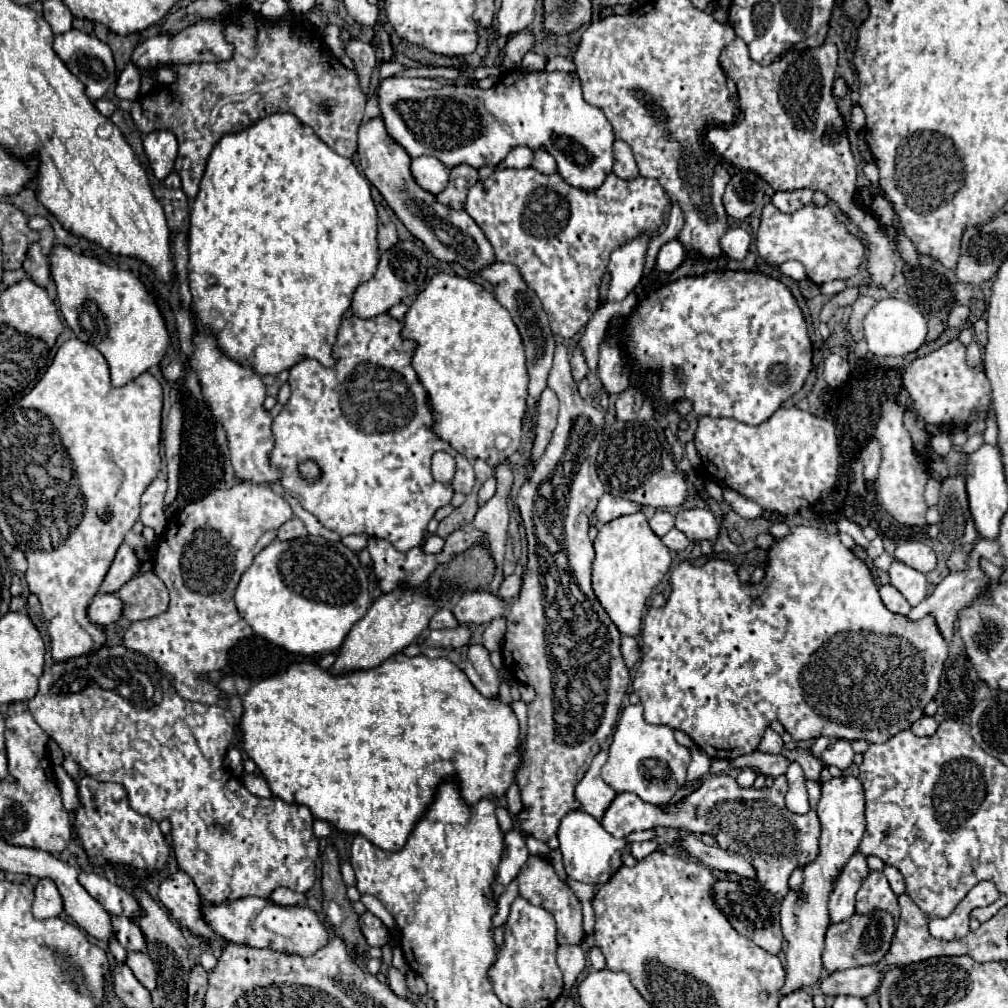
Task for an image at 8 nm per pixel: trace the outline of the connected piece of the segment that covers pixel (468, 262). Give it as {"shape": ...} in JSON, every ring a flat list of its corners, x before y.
{"shape":[[381,118,369,120,359,128,359,162,369,178,369,182,381,192,385,202,393,208,397,218,405,224,405,228,425,244,425,248,441,262,459,262,469,272,479,272,485,266,491,266,495,260,493,246,485,238,483,230,475,224,475,220,465,210,445,208,435,202,435,196,417,186,411,176,409,154,389,138,385,132,385,124]]}

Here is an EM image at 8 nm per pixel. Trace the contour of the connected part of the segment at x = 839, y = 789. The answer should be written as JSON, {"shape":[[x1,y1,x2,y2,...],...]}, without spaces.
{"shape":[[831,778,821,784,821,800,817,806,819,822,821,822,821,838,819,838,819,854,817,858,803,868,803,884,799,890,789,888,787,896,781,900,781,930,787,940,787,962,785,962,785,984,779,990,781,996,795,992,803,986,813,986,821,978,821,950,825,930,829,922,829,896,835,888,835,880,847,864,849,856,853,856,859,848,861,836,865,832,865,800,861,792,861,782,857,778]]}

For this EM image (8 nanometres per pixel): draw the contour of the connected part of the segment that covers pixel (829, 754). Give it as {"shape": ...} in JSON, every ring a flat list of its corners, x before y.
{"shape":[[837,740,827,746,821,760,825,766,837,766,837,768,845,770,853,764,853,756,855,756,855,752,853,752,851,744,847,740]]}

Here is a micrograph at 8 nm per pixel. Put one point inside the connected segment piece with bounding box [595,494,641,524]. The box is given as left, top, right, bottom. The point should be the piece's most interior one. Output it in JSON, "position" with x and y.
{"position":[609,508]}

